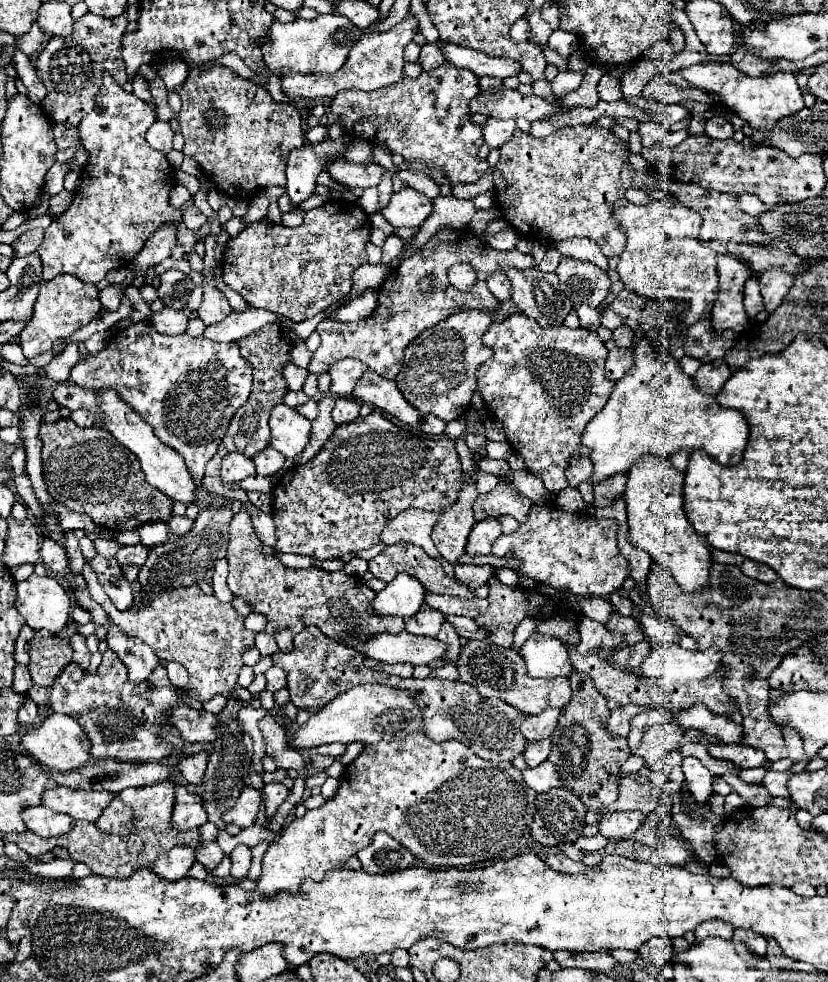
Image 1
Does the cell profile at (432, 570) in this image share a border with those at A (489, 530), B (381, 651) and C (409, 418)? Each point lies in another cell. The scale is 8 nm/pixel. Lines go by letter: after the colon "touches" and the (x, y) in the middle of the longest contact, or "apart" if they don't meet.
A: apart
B: apart
C: apart

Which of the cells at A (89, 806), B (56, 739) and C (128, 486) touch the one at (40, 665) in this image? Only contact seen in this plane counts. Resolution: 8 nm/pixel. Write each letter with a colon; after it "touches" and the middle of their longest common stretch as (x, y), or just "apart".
A: apart
B: apart
C: apart

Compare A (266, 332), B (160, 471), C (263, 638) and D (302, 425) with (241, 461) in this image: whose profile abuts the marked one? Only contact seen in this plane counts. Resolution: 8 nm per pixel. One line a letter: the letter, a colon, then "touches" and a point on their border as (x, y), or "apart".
A: touches (241, 453)
B: apart
C: apart
D: apart

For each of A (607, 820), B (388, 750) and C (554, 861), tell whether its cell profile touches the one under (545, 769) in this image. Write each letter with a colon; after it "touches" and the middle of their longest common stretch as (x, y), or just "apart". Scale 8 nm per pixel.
A: apart
B: touches (526, 783)
C: apart

